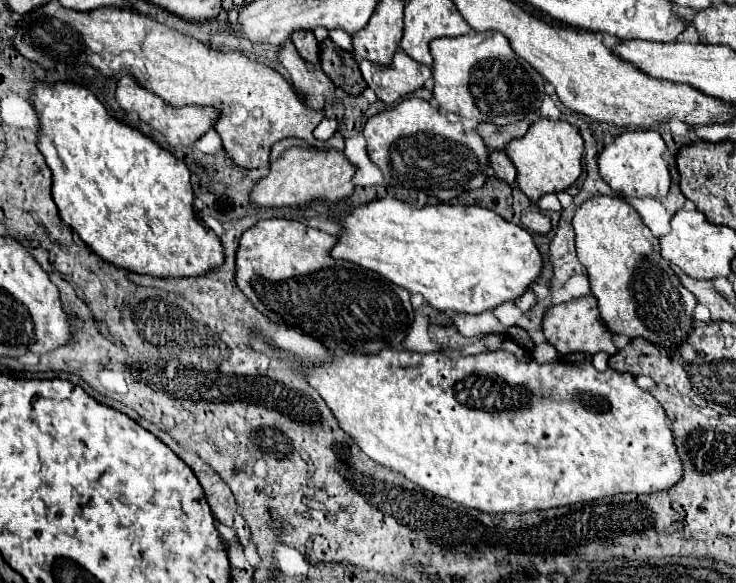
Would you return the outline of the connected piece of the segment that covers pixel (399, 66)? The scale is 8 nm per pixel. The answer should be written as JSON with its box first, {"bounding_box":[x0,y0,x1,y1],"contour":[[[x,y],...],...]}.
{"bounding_box":[360,48,432,104],"contour":[[[400,48],[396,50],[388,68],[380,68],[368,60],[362,60],[360,72],[366,84],[376,92],[378,100],[386,104],[394,104],[406,94],[422,88],[424,82],[432,76],[430,66],[408,58],[408,54],[404,54]]]}

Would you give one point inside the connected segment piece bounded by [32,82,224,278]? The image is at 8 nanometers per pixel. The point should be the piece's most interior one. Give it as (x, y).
(131, 201)

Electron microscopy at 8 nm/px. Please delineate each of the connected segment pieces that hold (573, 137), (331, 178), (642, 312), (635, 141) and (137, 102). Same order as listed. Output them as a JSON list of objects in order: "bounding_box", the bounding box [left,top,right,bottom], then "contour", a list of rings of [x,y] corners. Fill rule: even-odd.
[{"bounding_box":[504,116,584,202],"contour":[[[540,116],[536,122],[530,124],[526,136],[508,142],[504,152],[516,166],[518,186],[534,202],[548,192],[556,194],[560,190],[570,188],[582,174],[584,140],[582,140],[578,128],[564,120],[552,120],[552,118]]]},{"bounding_box":[250,138,354,206],"contour":[[[298,138],[280,140],[272,146],[270,152],[270,172],[260,178],[252,192],[250,200],[258,206],[304,206],[314,200],[338,202],[352,194],[352,174],[354,166],[338,150],[316,150]]]},{"bounding_box":[572,196,698,350],"contour":[[[610,196],[590,198],[588,202],[582,204],[582,208],[576,210],[572,226],[576,232],[578,260],[588,270],[590,288],[598,300],[598,310],[608,330],[612,334],[624,334],[628,338],[640,336],[664,350],[680,348],[694,328],[694,308],[698,302],[696,296],[682,286],[682,282],[670,268],[670,262],[660,256],[658,238],[642,222],[640,214],[632,208],[632,204],[628,204],[622,198]]]},{"bounding_box":[598,130,670,198],"contour":[[[628,130],[622,132],[620,136],[614,138],[612,144],[604,146],[604,150],[598,154],[598,166],[600,166],[600,176],[604,182],[618,194],[630,198],[644,198],[644,196],[654,196],[662,198],[668,194],[670,188],[670,172],[668,164],[664,160],[666,144],[656,130]]]},{"bounding_box":[116,76,216,146],"contour":[[[122,76],[116,86],[116,102],[126,110],[138,114],[138,118],[146,124],[150,124],[154,130],[164,134],[166,142],[170,146],[176,144],[194,144],[202,134],[206,134],[212,128],[212,122],[216,120],[216,110],[212,108],[200,108],[200,106],[184,106],[184,108],[174,108],[166,104],[160,96],[144,90],[138,86],[138,82],[132,76]]]}]

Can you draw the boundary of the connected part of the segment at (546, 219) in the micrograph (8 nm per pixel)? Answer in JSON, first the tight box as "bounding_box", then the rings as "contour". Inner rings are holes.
{"bounding_box":[522,212,552,234],"contour":[[[528,212],[522,222],[532,230],[532,232],[538,232],[538,234],[546,234],[552,230],[552,222],[550,222],[550,216],[546,216],[544,212]]]}

